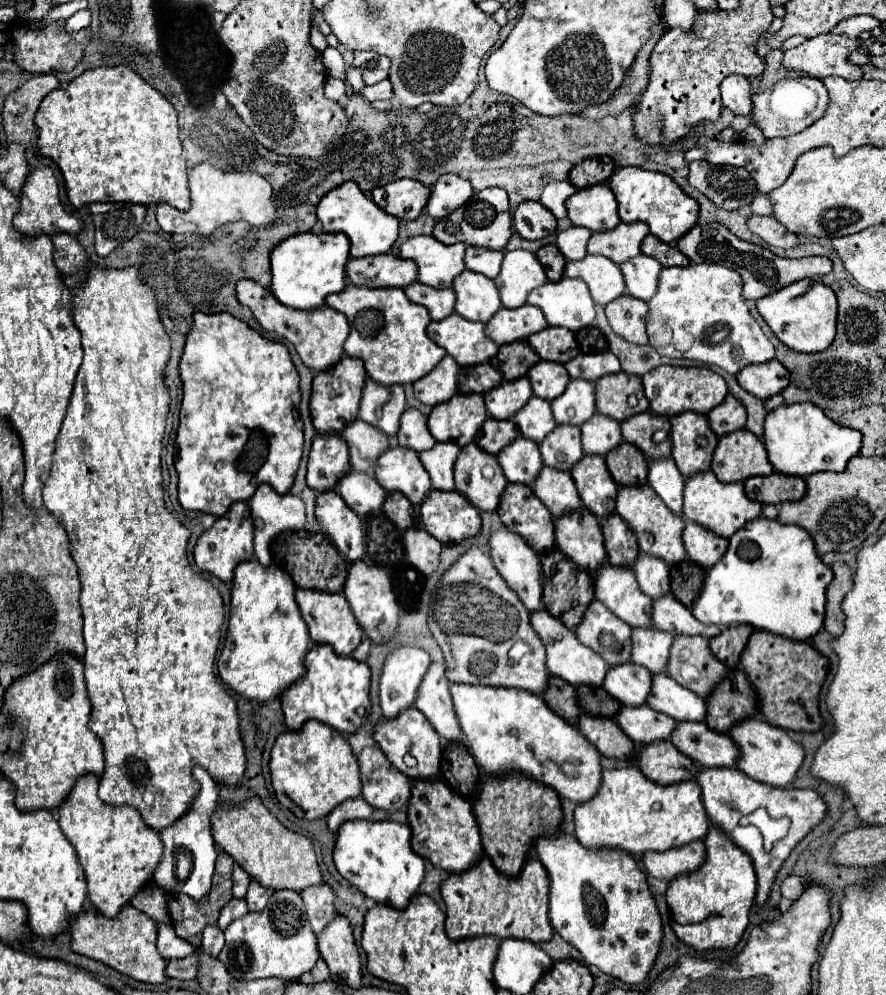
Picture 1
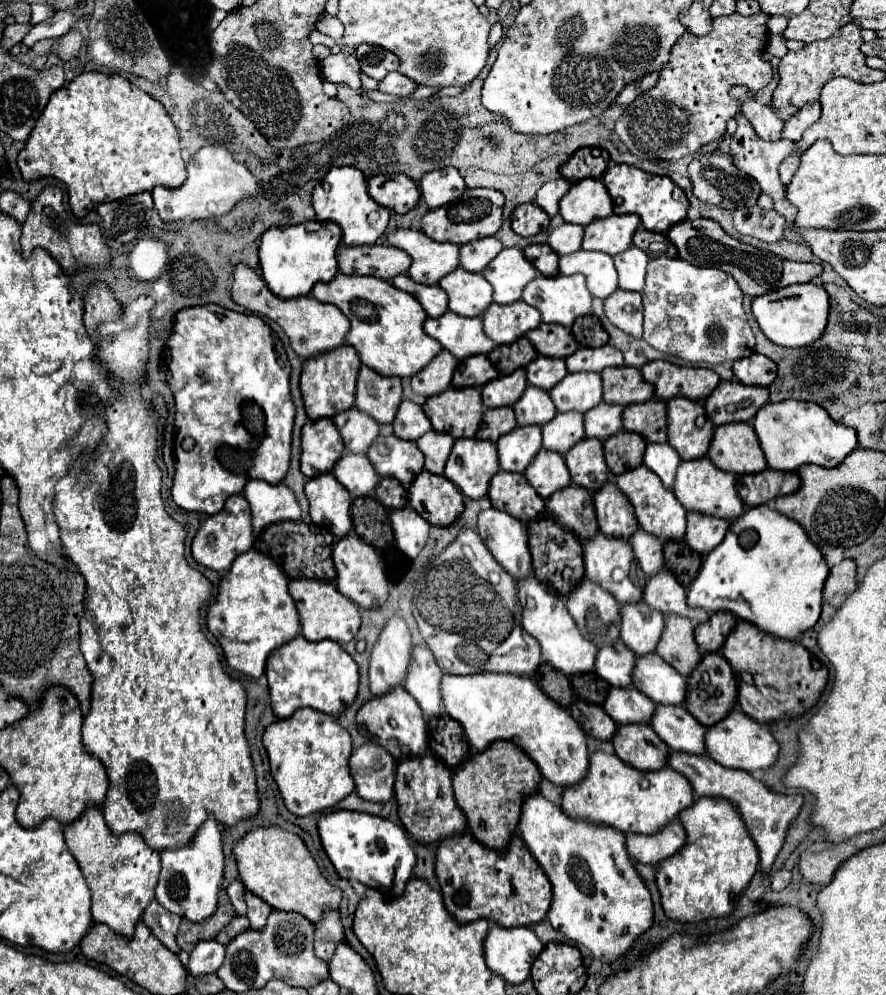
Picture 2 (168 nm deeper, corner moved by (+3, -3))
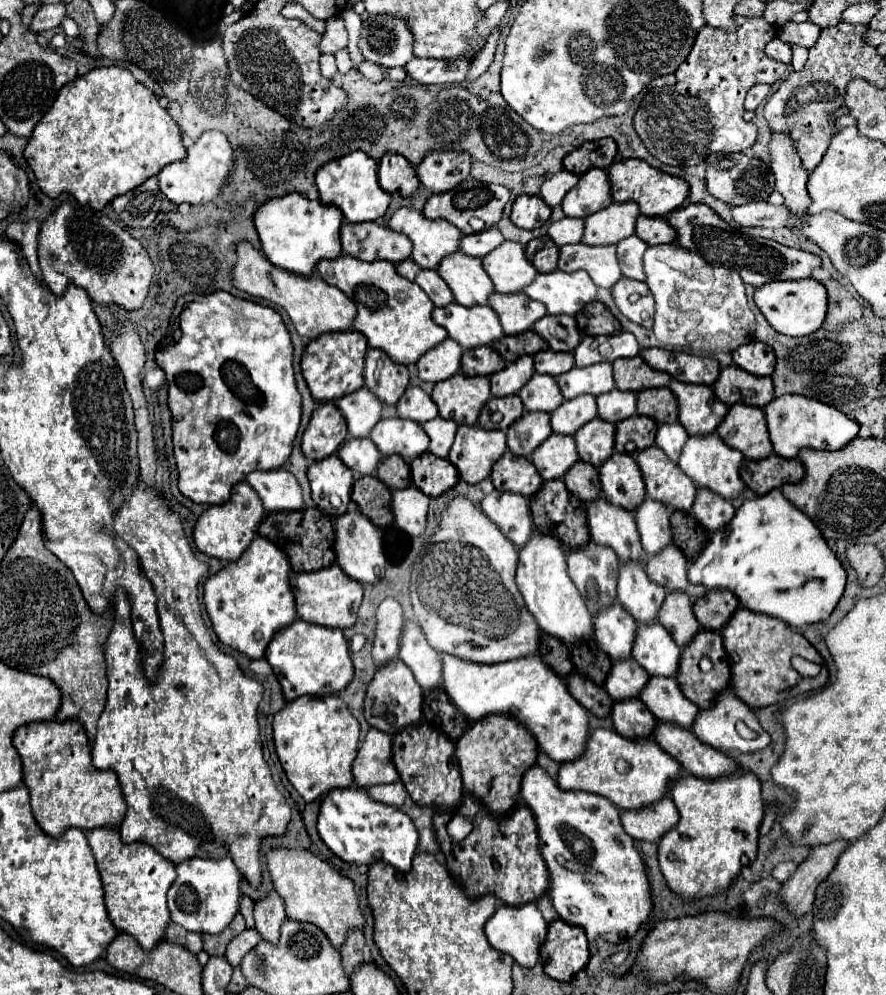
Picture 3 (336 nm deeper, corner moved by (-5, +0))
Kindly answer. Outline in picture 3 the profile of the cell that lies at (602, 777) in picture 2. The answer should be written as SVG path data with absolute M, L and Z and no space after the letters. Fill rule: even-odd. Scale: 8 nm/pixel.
M595 729L587 741L585 755L577 761L561 765L557 783L563 791L579 789L601 795L611 803L615 803L621 811L641 811L667 797L671 783L679 779L681 773L683 773L681 763L677 763L677 759L673 759L669 753L665 753L653 739L629 741L619 733L607 729ZM619 759L631 765L629 773L619 773L615 769Z

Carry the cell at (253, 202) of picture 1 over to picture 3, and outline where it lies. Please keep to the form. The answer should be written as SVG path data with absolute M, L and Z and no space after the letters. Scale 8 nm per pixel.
M207 131L201 139L187 149L187 159L181 163L171 163L161 169L157 175L159 189L173 203L191 203L191 205L207 205L217 201L223 191L229 187L233 175L233 149L229 147L229 139L225 139L219 131Z

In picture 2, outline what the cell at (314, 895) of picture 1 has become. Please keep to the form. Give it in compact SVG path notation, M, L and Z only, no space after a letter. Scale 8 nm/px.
M331 910L321 926L315 928L315 954L329 962L329 958L335 954L335 948L339 942L345 940L345 934L343 934L343 924L341 924L341 918L339 918L339 910Z

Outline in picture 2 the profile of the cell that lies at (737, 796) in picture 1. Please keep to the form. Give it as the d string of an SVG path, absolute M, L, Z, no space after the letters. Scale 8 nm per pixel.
M669 750L667 764L669 764L669 768L683 774L691 782L697 796L727 798L739 808L739 812L741 812L741 816L743 816L743 820L747 824L747 830L749 830L749 834L753 836L753 840L755 840L755 844L759 848L761 872L767 874L773 860L775 860L775 856L777 856L777 852L783 846L789 822L799 814L799 810L803 806L803 796L799 796L799 794L787 796L787 794L769 792L765 788L765 784L759 782L753 774L745 774L743 770L725 768L725 766L713 762L707 754L699 756L699 754L681 754L677 750Z

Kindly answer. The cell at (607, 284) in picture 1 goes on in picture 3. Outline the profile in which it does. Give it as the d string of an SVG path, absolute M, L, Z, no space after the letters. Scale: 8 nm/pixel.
M585 243L565 245L559 251L559 269L567 273L585 269L595 281L595 285L605 289L611 289L623 277L615 245L601 245L601 247L589 247Z

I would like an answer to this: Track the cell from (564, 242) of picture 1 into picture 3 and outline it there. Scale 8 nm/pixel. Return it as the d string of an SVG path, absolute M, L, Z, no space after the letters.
M563 217L561 221L551 223L549 227L549 237L559 245L573 245L583 239L583 219L573 219L573 217Z

